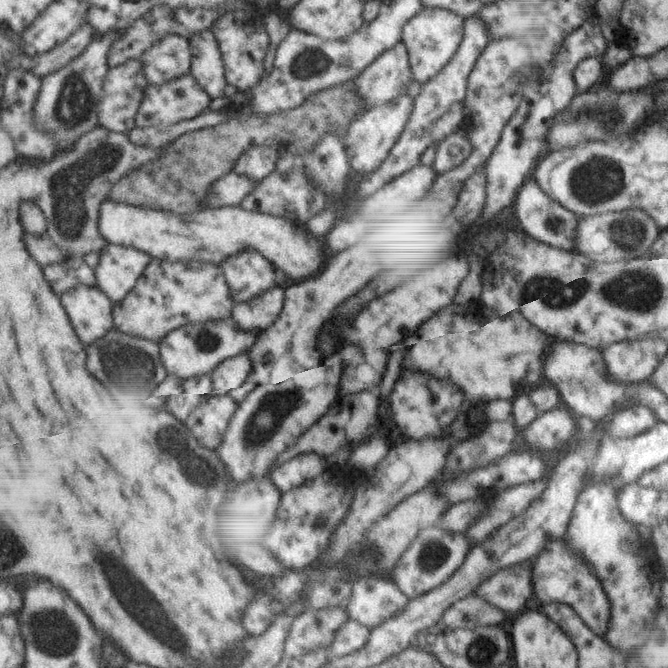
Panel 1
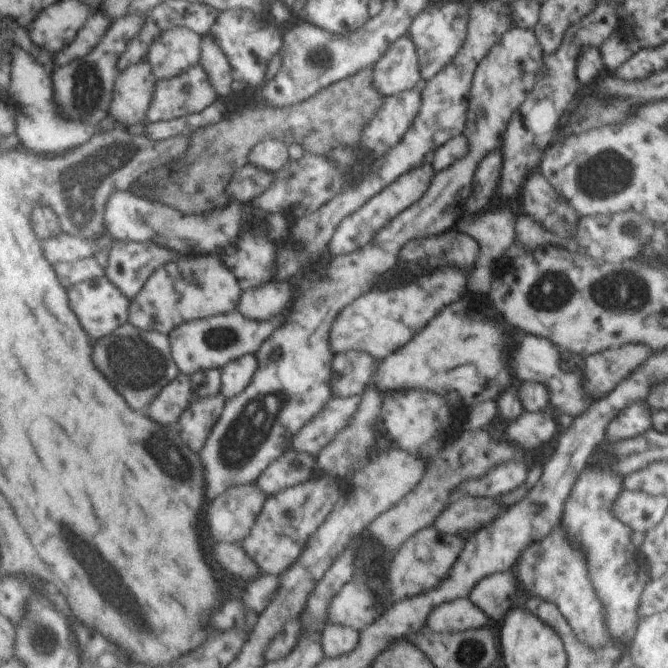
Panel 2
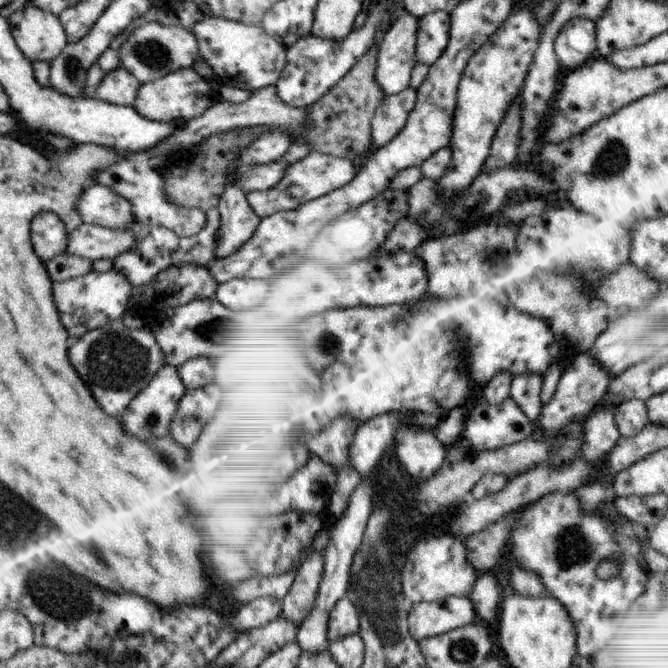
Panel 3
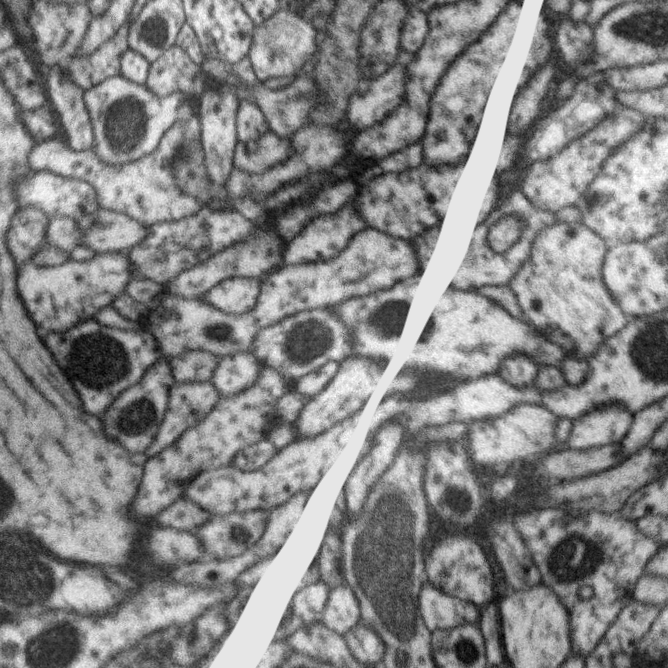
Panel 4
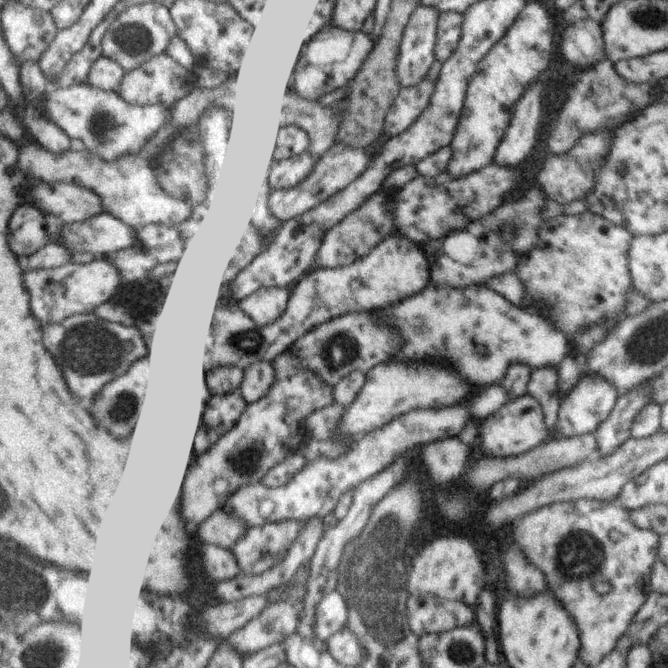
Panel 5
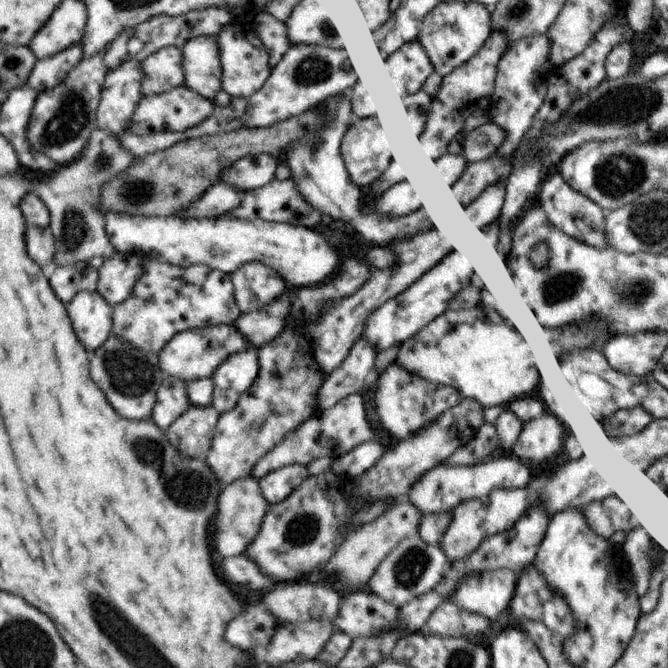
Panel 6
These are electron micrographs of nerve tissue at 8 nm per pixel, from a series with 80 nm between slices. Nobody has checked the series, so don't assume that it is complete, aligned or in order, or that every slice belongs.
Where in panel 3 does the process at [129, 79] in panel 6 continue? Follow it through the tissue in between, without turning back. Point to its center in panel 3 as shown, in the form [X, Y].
[121, 88]

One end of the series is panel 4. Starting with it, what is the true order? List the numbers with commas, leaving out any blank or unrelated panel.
4, 5, 3, 2, 1, 6

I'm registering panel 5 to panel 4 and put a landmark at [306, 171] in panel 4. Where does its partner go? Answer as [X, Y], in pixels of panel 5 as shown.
[336, 179]

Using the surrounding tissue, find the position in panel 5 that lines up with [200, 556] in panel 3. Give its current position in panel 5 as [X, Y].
[202, 557]

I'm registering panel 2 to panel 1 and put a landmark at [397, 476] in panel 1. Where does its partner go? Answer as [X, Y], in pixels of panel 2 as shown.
[387, 479]

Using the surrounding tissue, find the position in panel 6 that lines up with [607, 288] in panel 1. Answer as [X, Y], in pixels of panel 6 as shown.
[603, 287]

